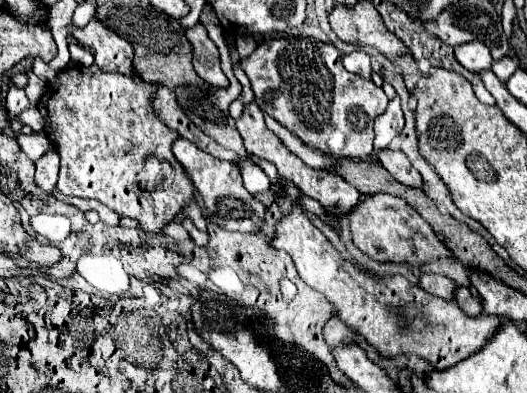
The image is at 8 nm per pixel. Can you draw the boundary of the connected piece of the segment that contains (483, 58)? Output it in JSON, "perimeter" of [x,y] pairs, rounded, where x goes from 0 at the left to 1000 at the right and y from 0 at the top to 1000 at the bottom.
{"perimeter":[[[888,107],[888,112],[865,117],[861,142],[884,178],[892,178],[899,188],[915,188],[915,183],[930,178],[934,158],[937,158],[930,142],[930,127],[922,117],[915,117],[915,107]]]}

